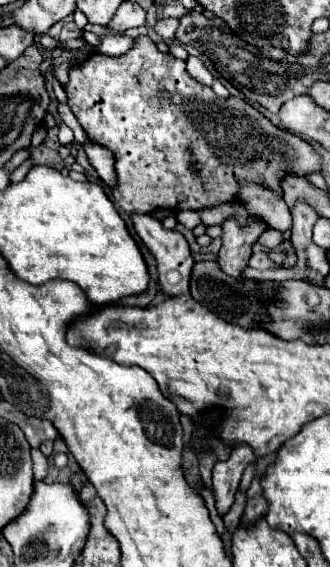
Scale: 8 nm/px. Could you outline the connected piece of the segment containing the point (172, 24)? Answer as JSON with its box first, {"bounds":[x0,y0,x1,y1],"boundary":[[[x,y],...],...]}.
{"bounds":[154,19,178,39],"boundary":[[[162,19],[154,25],[154,31],[162,37],[162,39],[174,39],[174,33],[178,29],[178,19]]]}

